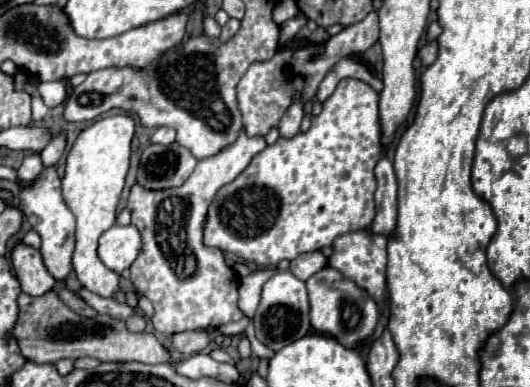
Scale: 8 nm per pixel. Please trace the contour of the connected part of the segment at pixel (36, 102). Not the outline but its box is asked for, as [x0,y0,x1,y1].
[32,95,48,121]

